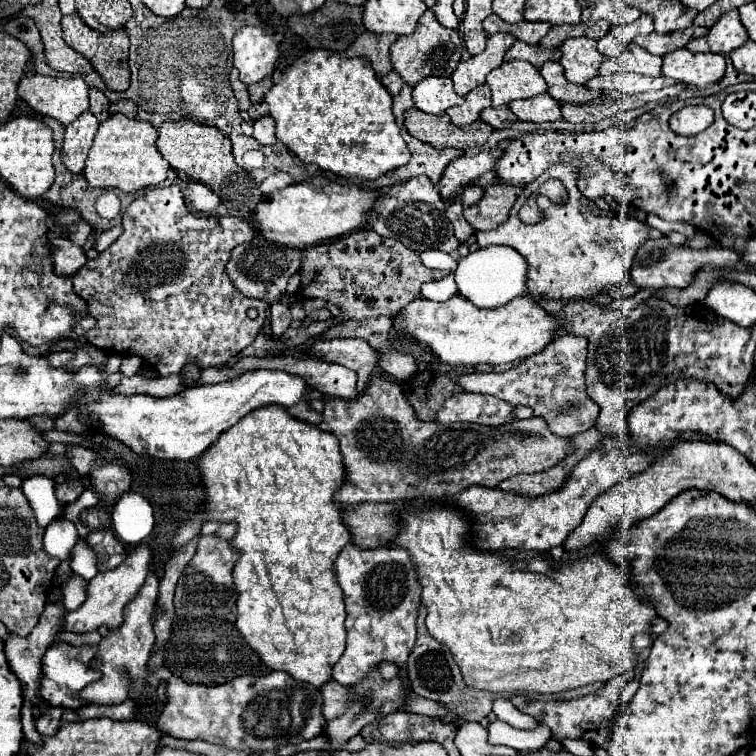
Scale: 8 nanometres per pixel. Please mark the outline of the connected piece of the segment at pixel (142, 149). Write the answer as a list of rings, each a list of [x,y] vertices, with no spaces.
[[[122,113],[110,115],[98,127],[98,133],[94,137],[92,149],[86,159],[84,177],[92,187],[120,189],[124,193],[160,185],[166,179],[170,165],[156,149],[156,139],[158,139],[158,131],[150,123],[128,119]]]

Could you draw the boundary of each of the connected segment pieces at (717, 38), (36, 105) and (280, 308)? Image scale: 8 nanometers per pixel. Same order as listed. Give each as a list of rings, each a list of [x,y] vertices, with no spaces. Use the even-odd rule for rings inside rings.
[[[730,9],[724,13],[710,29],[708,35],[692,39],[686,47],[696,53],[696,51],[710,51],[710,53],[720,53],[728,55],[730,51],[742,47],[748,41],[748,33],[744,25],[738,19],[738,9]]]
[[[30,75],[18,85],[18,95],[36,113],[70,125],[88,109],[88,85],[80,77]]]
[[[274,303],[270,307],[270,325],[272,325],[272,333],[276,337],[282,337],[286,333],[286,329],[290,327],[292,319],[290,319],[290,311],[286,305],[282,303]]]

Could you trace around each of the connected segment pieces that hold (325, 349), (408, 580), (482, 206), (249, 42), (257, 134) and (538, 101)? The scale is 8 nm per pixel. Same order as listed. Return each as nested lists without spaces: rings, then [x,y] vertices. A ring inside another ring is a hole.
[[[332,339],[318,341],[310,347],[310,355],[328,359],[330,363],[344,365],[358,375],[358,391],[362,393],[368,387],[368,381],[380,369],[380,353],[364,339]]]
[[[350,543],[338,553],[334,571],[336,571],[338,585],[344,591],[348,639],[346,639],[344,655],[332,669],[333,680],[340,685],[356,685],[356,683],[364,681],[364,677],[380,661],[394,661],[398,667],[404,667],[414,649],[416,617],[418,617],[418,607],[420,607],[420,585],[416,581],[416,573],[414,573],[410,555],[404,549],[388,549],[388,547],[362,549],[362,547],[356,547]]]
[[[496,183],[484,189],[484,197],[476,205],[464,207],[466,221],[476,231],[488,231],[494,227],[500,227],[508,219],[508,211],[522,193],[522,187]]]
[[[242,27],[234,35],[234,67],[240,71],[240,81],[246,85],[272,75],[278,61],[278,45],[261,27]]]
[[[270,115],[254,121],[254,135],[252,137],[260,145],[274,145],[276,143],[276,129],[274,129],[274,121]]]
[[[536,95],[530,99],[522,99],[522,101],[512,101],[510,103],[512,113],[520,119],[520,121],[534,121],[534,123],[544,123],[544,121],[556,121],[562,119],[560,115],[560,105],[556,99],[552,99],[550,95]]]

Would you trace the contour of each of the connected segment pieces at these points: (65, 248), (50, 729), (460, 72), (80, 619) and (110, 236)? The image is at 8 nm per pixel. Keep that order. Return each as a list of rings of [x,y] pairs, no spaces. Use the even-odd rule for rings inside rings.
[[[68,237],[52,239],[54,245],[54,271],[58,275],[74,275],[88,259],[80,245],[72,243]]]
[[[52,707],[46,715],[38,715],[38,717],[36,717],[38,733],[44,733],[44,735],[56,733],[56,731],[58,731],[58,723],[60,723],[60,719],[62,719],[62,713],[64,713],[62,707]]]
[[[494,33],[488,35],[488,43],[486,49],[480,55],[474,55],[466,61],[462,61],[456,71],[452,73],[452,81],[454,81],[454,91],[458,95],[466,95],[470,89],[478,87],[480,83],[484,83],[486,75],[494,69],[500,67],[500,63],[504,61],[504,53],[516,43],[516,39],[508,33]]]
[[[142,543],[142,545],[136,545],[116,569],[98,573],[94,579],[90,579],[88,581],[88,597],[82,603],[82,607],[76,611],[64,613],[64,631],[88,633],[88,631],[98,631],[100,627],[108,627],[108,629],[118,627],[122,623],[124,605],[138,593],[140,585],[144,583],[144,579],[148,575],[150,559],[152,559],[152,549]]]
[[[118,225],[118,227],[112,227],[112,229],[108,229],[108,231],[104,231],[104,233],[100,233],[100,237],[96,239],[96,249],[102,253],[104,249],[108,249],[118,237],[120,237],[120,231],[122,231],[122,225]]]

